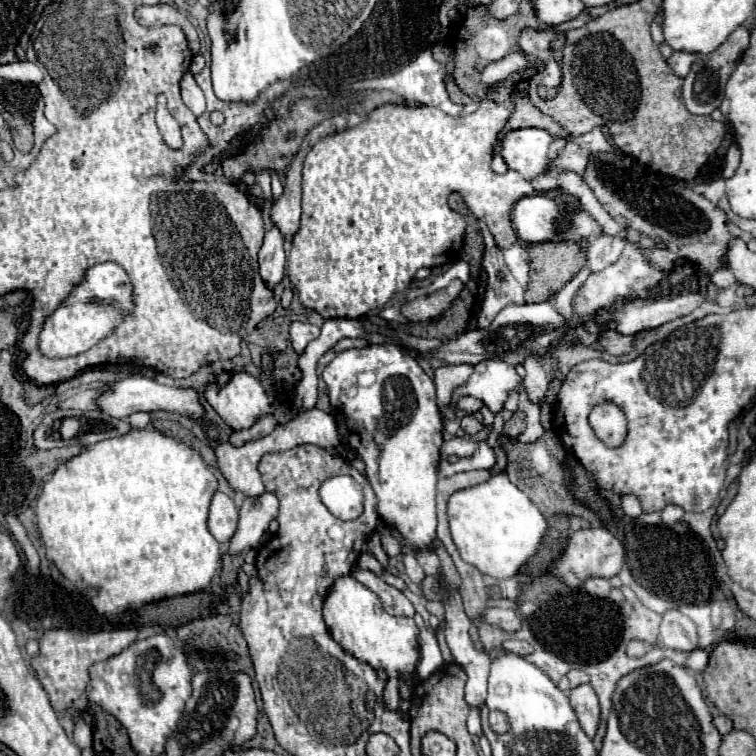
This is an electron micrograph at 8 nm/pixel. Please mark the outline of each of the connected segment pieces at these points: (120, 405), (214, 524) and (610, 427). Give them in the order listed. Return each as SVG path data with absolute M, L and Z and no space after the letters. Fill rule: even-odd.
M131 374L116 381L112 387L108 387L104 391L104 395L98 397L98 405L104 413L108 413L110 417L118 417L118 419L124 419L136 411L148 411L148 413L154 413L154 411L166 411L166 413L176 413L176 415L184 415L184 417L190 417L190 419L196 419L196 421L202 421L204 419L204 413L206 409L202 407L200 403L200 391L198 389L192 389L192 387L170 387L170 385L162 385L154 379L140 374Z
M216 491L210 503L210 515L208 515L208 529L210 533L220 541L226 543L232 539L238 525L238 509L234 501L226 495Z
M601 403L592 409L590 413L590 425L596 431L596 435L608 445L608 447L618 447L624 443L626 437L626 417L613 403Z

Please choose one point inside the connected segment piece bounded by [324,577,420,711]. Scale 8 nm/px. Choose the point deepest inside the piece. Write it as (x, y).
(354, 615)

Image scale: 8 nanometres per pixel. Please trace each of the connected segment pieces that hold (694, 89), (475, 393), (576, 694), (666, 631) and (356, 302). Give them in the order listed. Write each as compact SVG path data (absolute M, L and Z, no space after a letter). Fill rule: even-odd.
M738 27L736 31L730 33L730 37L716 51L696 57L696 63L692 65L690 73L686 75L684 87L682 87L682 103L686 105L686 109L690 113L694 113L694 115L710 115L716 107L720 107L722 95L724 95L724 85L726 85L730 73L734 71L734 67L740 63L740 57L746 51L748 45L750 45L748 29Z
M486 359L474 367L474 373L450 399L450 407L456 409L456 403L464 395L480 399L492 413L498 413L508 397L508 393L518 385L518 373L514 367L502 359Z
M580 685L568 691L568 699L578 715L578 721L584 729L584 733L592 739L596 735L598 723L600 723L600 705L598 695L590 685Z
M668 609L662 615L660 635L656 647L678 649L678 651L692 651L698 647L696 643L696 625L678 609Z
M484 101L476 113L472 115L464 115L464 117L450 117L442 111L438 111L436 107L410 107L410 105L382 105L382 107L376 107L368 117L366 121L362 121L360 125L356 127L350 127L350 129L344 129L340 133L334 133L334 135L328 135L324 139L320 139L312 151L306 155L304 159L304 169L302 169L302 219L300 219L300 229L298 229L298 235L294 235L294 241L292 241L292 248L288 250L288 276L291 284L298 289L298 297L300 297L300 303L308 309L314 309L318 311L324 319L336 319L336 317L346 317L346 319L358 319L362 317L364 313L368 313L370 309L376 309L376 307L382 307L394 293L398 291L404 291L408 289L410 281L414 279L416 271L420 267L438 267L438 265L446 265L451 260L457 258L461 253L464 238L464 217L460 213L454 213L450 207L448 207L448 197L450 193L454 191L462 191L462 187L458 185L480 185L482 189L482 219L486 221L486 225L490 227L496 243L500 247L510 247L516 243L516 233L512 229L512 223L510 223L510 209L514 207L514 203L520 199L520 197L526 197L526 195L532 195L534 193L534 187L522 177L518 175L516 171L508 171L504 175L498 175L490 169L490 161L492 161L492 149L494 149L494 143L498 139L498 133L500 129L504 127L506 119L510 117L510 109L508 107L502 107L502 105L496 105L492 101Z

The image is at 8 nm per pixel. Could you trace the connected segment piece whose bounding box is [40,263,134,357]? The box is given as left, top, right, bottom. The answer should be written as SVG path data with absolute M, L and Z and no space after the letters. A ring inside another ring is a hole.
M102 263L90 269L84 285L76 287L72 293L74 295L70 295L66 303L58 307L56 313L44 323L44 331L40 333L40 351L46 357L64 357L88 351L100 339L108 337L122 317L134 307L132 283L126 271L116 263Z

